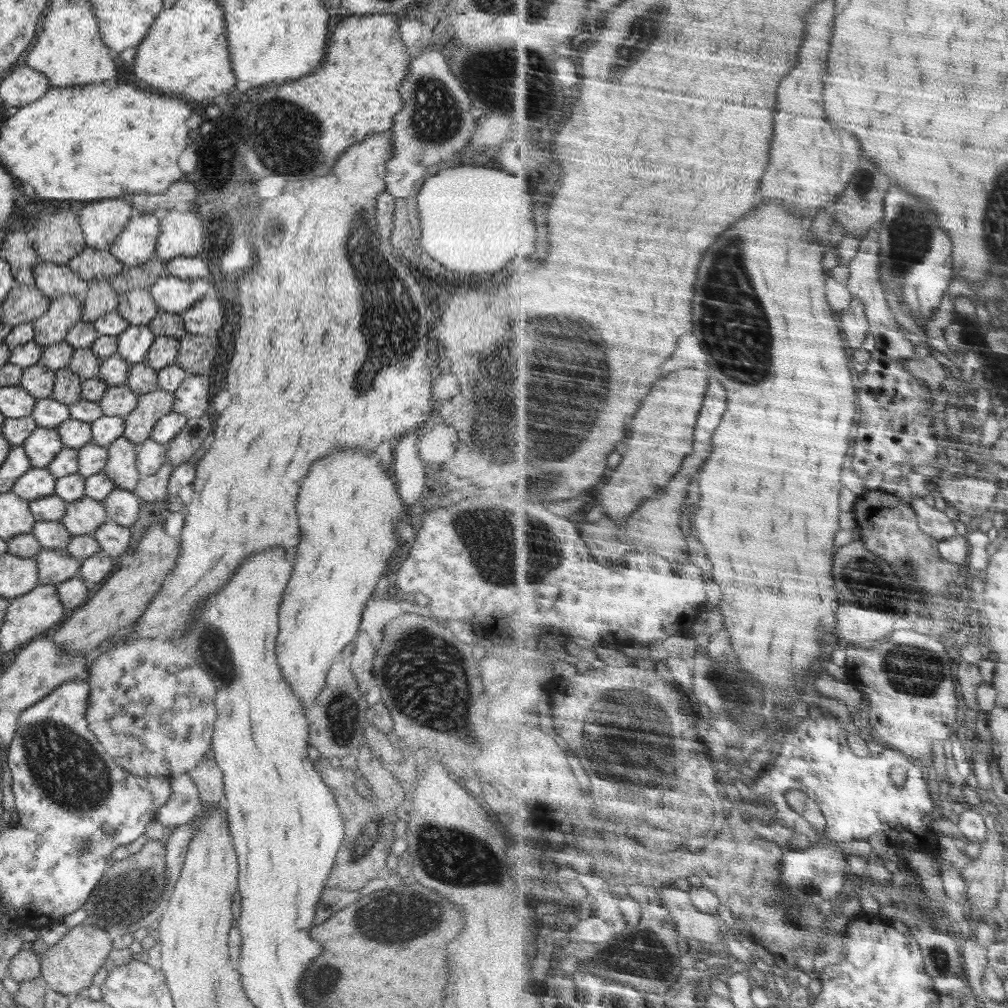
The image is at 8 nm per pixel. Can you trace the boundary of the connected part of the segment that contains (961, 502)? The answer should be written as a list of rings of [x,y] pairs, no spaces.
[[[952,473],[940,475],[941,495],[953,505],[963,518],[981,518],[994,508],[1000,485],[996,481],[965,477],[957,479]]]

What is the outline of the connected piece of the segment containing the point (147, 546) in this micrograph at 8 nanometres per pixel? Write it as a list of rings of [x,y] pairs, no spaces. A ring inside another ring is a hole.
[[[152,524],[146,534],[142,536],[137,550],[134,550],[134,562],[128,566],[122,566],[112,576],[103,582],[103,586],[90,600],[87,600],[83,605],[70,611],[70,616],[60,625],[58,632],[51,637],[58,648],[66,652],[81,652],[83,650],[90,650],[90,648],[100,648],[100,644],[104,645],[111,642],[111,639],[121,636],[123,632],[128,631],[135,626],[139,618],[144,614],[149,604],[154,599],[154,595],[160,591],[160,587],[164,585],[167,577],[171,574],[174,566],[176,566],[176,558],[178,558],[180,546],[178,541],[168,536],[165,531],[164,525]]]

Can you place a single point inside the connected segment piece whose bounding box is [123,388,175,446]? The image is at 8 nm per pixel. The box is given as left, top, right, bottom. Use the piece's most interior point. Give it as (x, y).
(153, 405)

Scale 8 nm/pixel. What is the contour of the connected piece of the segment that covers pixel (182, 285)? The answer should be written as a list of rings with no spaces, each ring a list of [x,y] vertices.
[[[162,276],[148,288],[157,307],[172,314],[181,314],[202,299],[210,284],[202,279],[182,279],[176,276]]]

